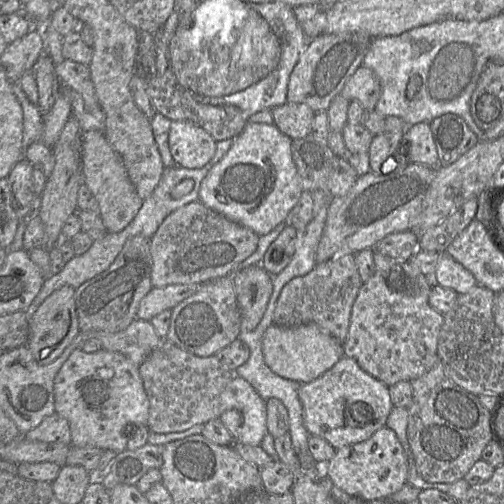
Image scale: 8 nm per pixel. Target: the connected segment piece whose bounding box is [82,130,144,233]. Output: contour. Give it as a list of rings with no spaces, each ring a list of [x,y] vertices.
[[[92,130],[83,132],[82,136],[83,183],[90,188],[99,204],[99,214],[108,233],[122,231],[134,219],[144,200],[138,195],[131,182],[121,156],[112,148],[103,132]]]

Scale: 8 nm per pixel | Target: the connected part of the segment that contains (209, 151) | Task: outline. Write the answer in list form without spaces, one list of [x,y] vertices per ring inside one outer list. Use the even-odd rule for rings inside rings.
[[[172,121],[169,148],[177,166],[199,169],[210,162],[217,142],[203,128],[188,121]]]

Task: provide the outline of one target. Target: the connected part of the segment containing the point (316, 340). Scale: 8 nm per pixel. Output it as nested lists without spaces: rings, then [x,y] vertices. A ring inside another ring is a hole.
[[[272,323],[264,333],[262,352],[264,361],[272,372],[301,384],[321,376],[344,355],[343,344],[314,323],[292,327]]]

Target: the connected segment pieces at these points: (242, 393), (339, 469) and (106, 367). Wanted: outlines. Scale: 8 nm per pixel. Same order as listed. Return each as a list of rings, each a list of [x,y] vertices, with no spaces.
[[[233,375],[220,394],[219,419],[234,442],[260,445],[267,433],[265,403],[248,381]]]
[[[383,426],[367,440],[345,445],[324,465],[324,475],[341,491],[365,501],[388,499],[407,483],[408,461],[396,433]]]
[[[80,348],[72,351],[54,379],[55,413],[66,419],[70,427],[71,446],[75,448],[96,447],[119,454],[126,450],[134,425],[146,425],[149,415],[149,400],[139,373],[139,366],[117,352],[99,349],[86,353]]]

